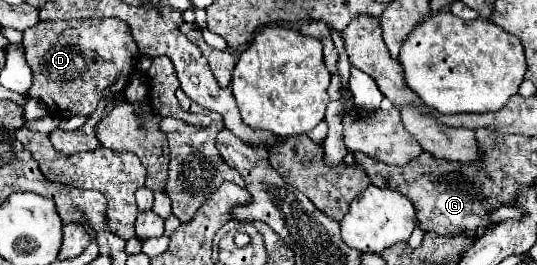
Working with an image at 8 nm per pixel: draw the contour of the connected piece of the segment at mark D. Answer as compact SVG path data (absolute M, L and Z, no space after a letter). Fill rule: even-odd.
M119 18L39 22L23 32L23 46L33 70L31 96L45 102L53 114L89 116L103 96L129 86L129 68L133 74L139 58L131 30Z

